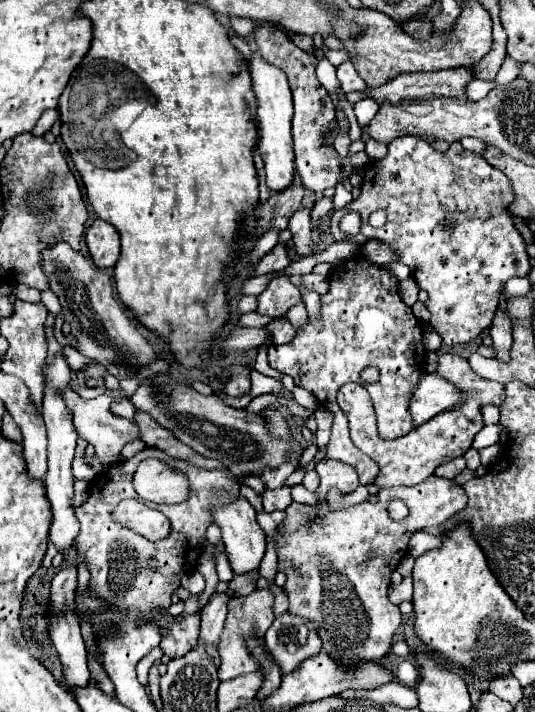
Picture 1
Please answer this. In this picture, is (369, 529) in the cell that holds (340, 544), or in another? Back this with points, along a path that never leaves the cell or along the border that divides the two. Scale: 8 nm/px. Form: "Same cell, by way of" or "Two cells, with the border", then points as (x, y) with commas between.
Same cell, by way of (355, 536)

